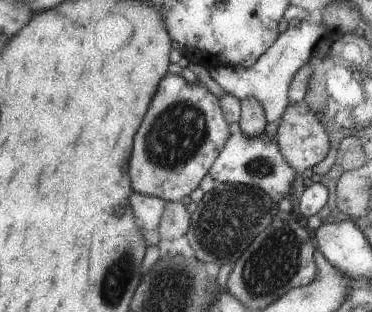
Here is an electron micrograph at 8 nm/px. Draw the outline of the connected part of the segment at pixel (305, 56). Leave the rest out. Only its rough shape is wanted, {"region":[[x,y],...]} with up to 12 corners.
{"region":[[302,21],[278,35],[249,67],[207,68],[238,100],[281,117],[292,75],[327,32]]}

